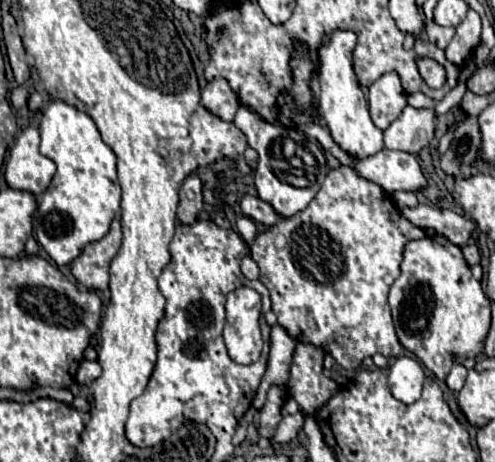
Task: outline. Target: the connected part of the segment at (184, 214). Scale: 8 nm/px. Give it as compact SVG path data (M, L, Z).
M190 175L186 177L182 189L180 189L180 203L178 203L178 211L176 217L180 221L180 225L192 225L198 217L198 213L202 211L202 183L198 179L198 175Z

